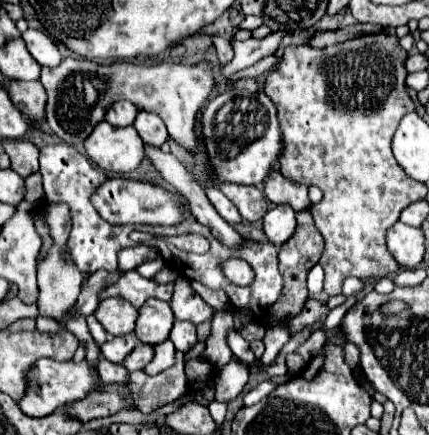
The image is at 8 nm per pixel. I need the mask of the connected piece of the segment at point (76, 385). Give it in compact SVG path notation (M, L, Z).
M41 358L27 372L27 380L29 380L29 388L27 388L27 394L19 400L19 406L31 418L49 416L61 404L83 400L87 394L103 388L103 384L101 384L101 380L97 376L97 368L91 366L87 360L81 360L81 362L73 362L73 360L57 362L57 360L51 360L51 358Z

